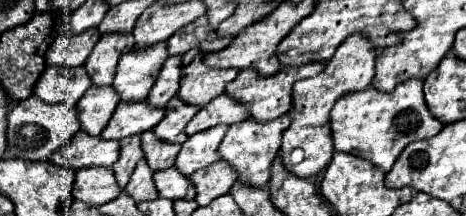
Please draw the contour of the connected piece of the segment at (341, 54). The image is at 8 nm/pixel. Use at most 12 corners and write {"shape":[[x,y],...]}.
{"shape":[[352,34],[294,84],[280,158],[298,178],[334,154],[330,110],[372,84],[376,46]]}

